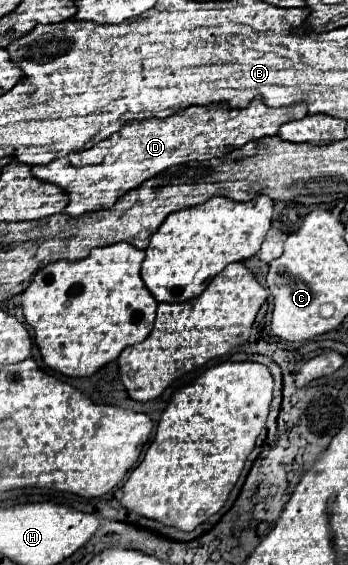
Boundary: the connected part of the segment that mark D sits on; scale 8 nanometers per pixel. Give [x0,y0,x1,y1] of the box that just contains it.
[32,99,306,217]

